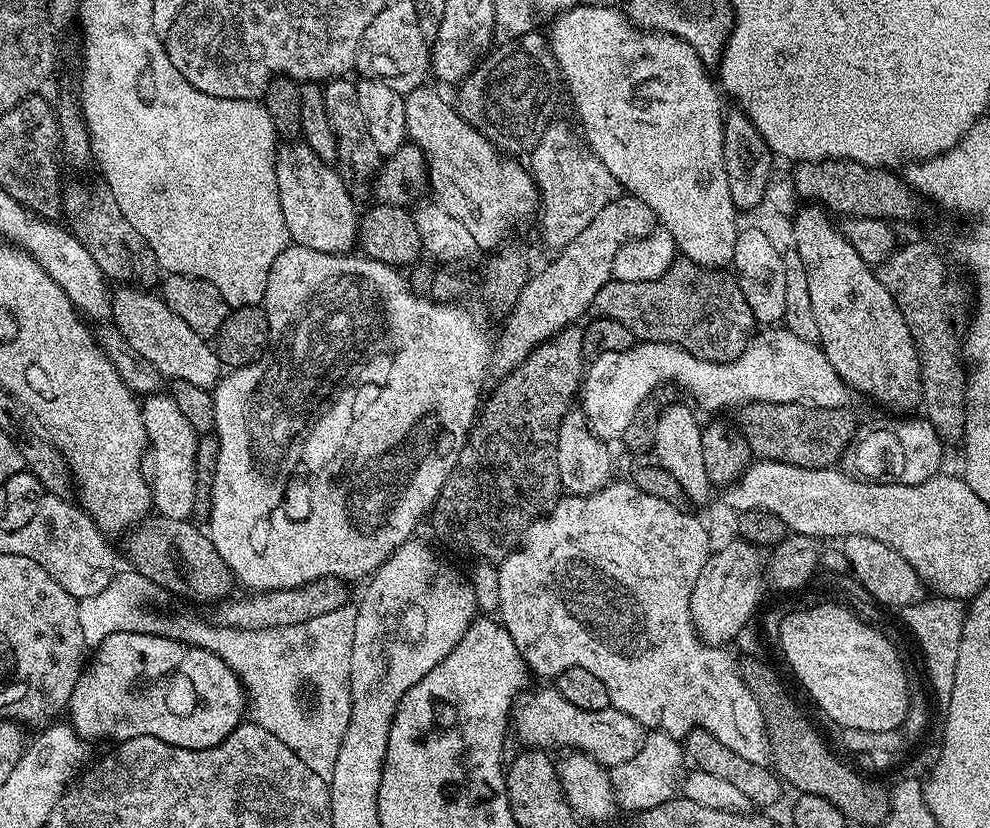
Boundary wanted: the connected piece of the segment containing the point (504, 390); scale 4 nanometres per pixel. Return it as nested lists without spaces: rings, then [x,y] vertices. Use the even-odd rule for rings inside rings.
[[[576,326],[566,327],[557,334],[551,336],[549,340],[537,346],[529,356],[522,361],[522,363],[514,369],[513,372],[508,373],[499,381],[493,392],[492,397],[487,397],[486,405],[483,407],[482,413],[479,415],[478,423],[473,427],[472,431],[468,433],[468,438],[464,442],[464,448],[460,452],[458,462],[454,466],[454,470],[446,478],[446,482],[442,486],[440,496],[436,499],[436,503],[432,506],[430,513],[430,521],[432,520],[432,528],[445,540],[448,544],[453,544],[456,548],[461,548],[464,552],[473,552],[474,555],[480,556],[476,558],[483,558],[488,562],[499,562],[512,551],[513,548],[519,545],[525,530],[537,520],[539,516],[549,512],[557,500],[562,495],[560,487],[560,471],[558,470],[558,430],[562,426],[562,418],[573,407],[572,399],[577,399],[578,393],[582,388],[582,381],[586,371],[586,361],[584,359],[584,349],[586,341],[584,336],[579,332]]]

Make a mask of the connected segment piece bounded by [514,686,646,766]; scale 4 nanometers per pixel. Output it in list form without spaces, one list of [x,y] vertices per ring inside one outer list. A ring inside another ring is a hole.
[[[552,686],[542,689],[537,696],[530,697],[528,705],[519,712],[520,709],[514,716],[514,736],[516,732],[525,749],[575,750],[605,766],[615,766],[634,758],[646,735],[644,725],[630,718],[630,714],[613,707],[597,712],[578,710],[578,706],[566,702],[566,698],[562,698],[562,694],[558,694]]]

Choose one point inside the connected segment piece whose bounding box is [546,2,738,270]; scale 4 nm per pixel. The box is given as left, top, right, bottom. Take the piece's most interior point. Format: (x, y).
(651, 115)

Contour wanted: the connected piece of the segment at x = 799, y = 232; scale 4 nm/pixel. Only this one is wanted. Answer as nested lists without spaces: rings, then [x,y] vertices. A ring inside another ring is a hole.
[[[806,202],[799,205],[794,213],[793,226],[795,250],[806,269],[809,281],[810,302],[813,303],[814,318],[817,319],[819,345],[823,348],[830,366],[846,382],[853,393],[861,392],[876,404],[885,404],[894,414],[912,414],[922,404],[922,374],[920,359],[912,331],[894,302],[893,295],[877,278],[871,265],[846,242],[843,231],[831,222],[831,215],[823,205]]]

